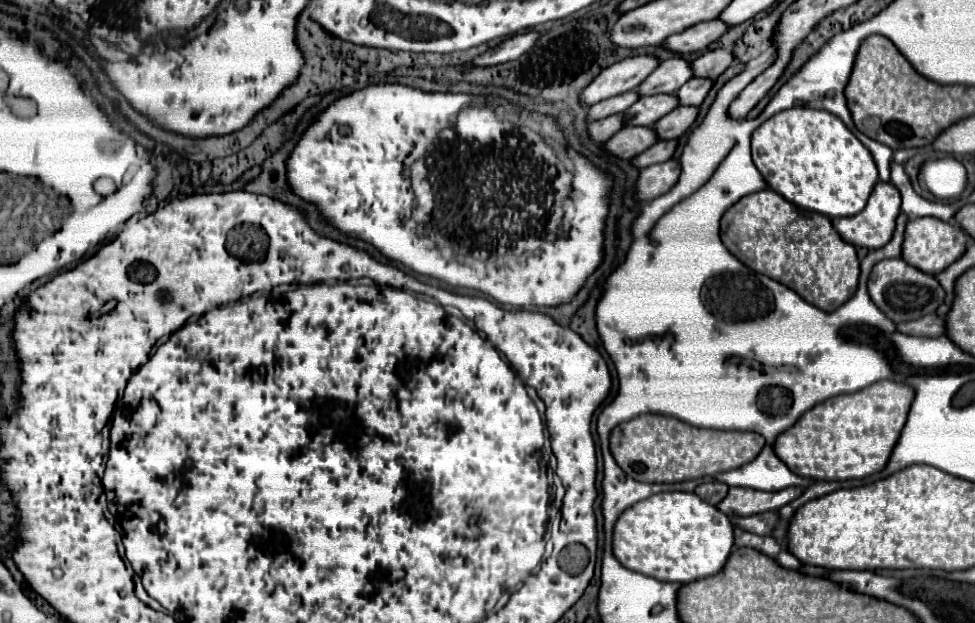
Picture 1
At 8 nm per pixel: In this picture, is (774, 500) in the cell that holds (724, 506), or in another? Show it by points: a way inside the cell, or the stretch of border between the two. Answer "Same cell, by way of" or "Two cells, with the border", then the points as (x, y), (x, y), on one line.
Same cell, by way of (739, 508), (748, 508), (774, 503)

